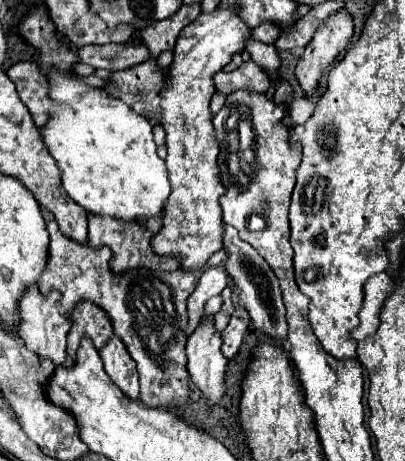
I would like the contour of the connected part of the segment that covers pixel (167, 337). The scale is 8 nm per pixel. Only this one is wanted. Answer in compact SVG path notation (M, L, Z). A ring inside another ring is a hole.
M41 206L47 230L49 230L49 254L47 254L47 270L43 278L39 278L39 288L47 294L51 288L61 292L59 306L71 318L71 312L79 300L91 300L99 308L103 308L113 320L115 334L123 340L129 356L137 362L139 382L141 382L141 402L147 406L183 406L189 398L189 372L187 372L187 356L185 356L185 328L187 328L187 298L195 290L199 276L213 266L221 266L225 254L219 250L211 256L211 262L203 270L149 270L149 268L133 268L127 272L113 272L109 268L109 260L113 256L111 248L91 248L87 244L73 242L63 236L53 222L53 214ZM181 278L191 278L191 286L185 288Z

